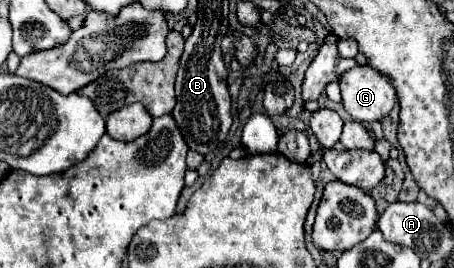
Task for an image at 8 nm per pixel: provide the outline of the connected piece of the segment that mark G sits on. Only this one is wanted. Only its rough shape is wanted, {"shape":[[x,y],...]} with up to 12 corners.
{"shape":[[371,66],[347,70],[347,114],[375,122],[397,104],[393,82]]}

